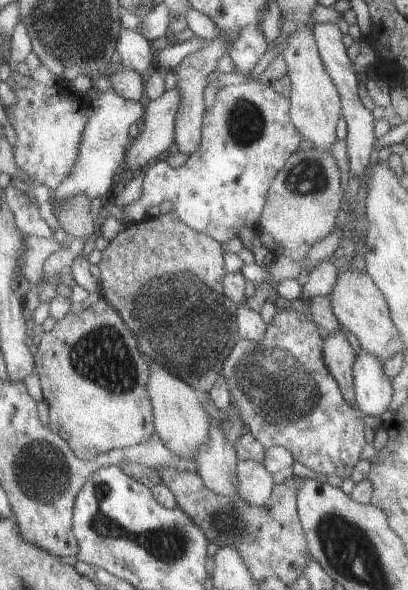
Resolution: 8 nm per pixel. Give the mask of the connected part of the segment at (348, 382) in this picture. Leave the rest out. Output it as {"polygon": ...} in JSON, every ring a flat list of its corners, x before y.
{"polygon":[[341,328,328,334,324,343,324,360,329,371,340,383,346,400,352,405,356,405,356,391,354,386,354,367,357,361,357,354,351,343,347,341,347,335]]}

